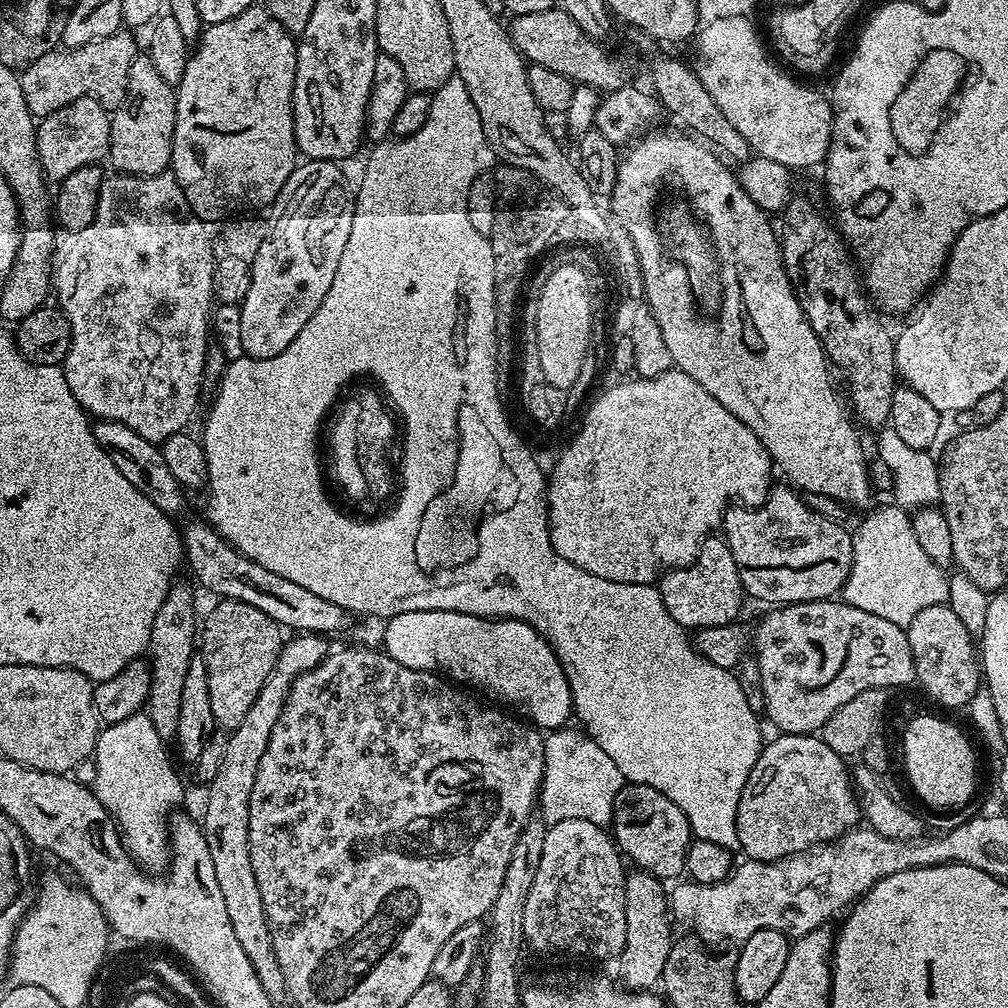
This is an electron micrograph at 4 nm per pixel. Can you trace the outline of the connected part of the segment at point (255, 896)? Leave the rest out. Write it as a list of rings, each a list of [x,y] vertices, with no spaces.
[[[303,633],[291,638],[283,645],[273,672],[246,712],[244,720],[229,733],[222,766],[213,780],[206,784],[208,797],[204,800],[202,819],[206,846],[210,846],[210,859],[214,861],[214,878],[218,878],[230,926],[234,926],[234,934],[242,950],[246,950],[246,958],[250,958],[250,966],[254,968],[258,982],[262,982],[262,990],[273,998],[285,995],[284,979],[278,958],[274,958],[266,910],[262,906],[262,894],[258,894],[258,880],[254,878],[254,862],[250,862],[250,798],[254,778],[258,778],[258,766],[268,752],[270,738],[280,720],[293,682],[302,673],[316,668],[330,651],[330,646],[325,642],[327,639],[317,633]]]

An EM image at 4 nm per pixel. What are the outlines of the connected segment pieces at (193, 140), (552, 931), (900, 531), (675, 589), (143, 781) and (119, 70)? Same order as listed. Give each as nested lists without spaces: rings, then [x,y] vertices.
[[[253,6],[242,10],[242,14],[234,14],[234,18],[226,18],[226,22],[209,24],[200,33],[198,43],[191,49],[186,62],[185,73],[179,84],[175,85],[176,121],[174,122],[174,138],[172,139],[172,163],[170,171],[176,176],[178,186],[185,192],[189,210],[203,222],[218,220],[227,221],[241,214],[256,214],[269,204],[275,205],[280,196],[282,186],[290,178],[290,174],[298,166],[296,139],[294,138],[294,114],[292,99],[294,98],[294,78],[296,77],[296,45],[293,33],[286,31],[262,6]]]
[[[583,818],[567,819],[549,827],[546,842],[542,842],[542,858],[538,858],[538,874],[534,874],[534,886],[530,886],[530,895],[526,897],[526,918],[522,918],[524,939],[529,949],[536,952],[561,952],[564,956],[585,956],[588,960],[608,960],[619,957],[620,951],[626,946],[626,894],[624,881],[626,879],[625,861],[616,846],[615,840],[603,827],[594,825]]]
[[[896,504],[871,512],[854,528],[852,569],[844,583],[842,599],[845,604],[858,606],[858,610],[886,618],[886,622],[907,626],[918,610],[947,601],[949,577],[945,569],[934,566],[922,546],[918,546],[909,513],[904,513]]]
[[[713,534],[704,541],[700,547],[700,553],[694,558],[692,564],[687,564],[685,568],[674,568],[670,572],[664,573],[658,581],[660,597],[674,622],[678,622],[680,627],[685,630],[699,630],[709,628],[710,626],[726,626],[735,624],[741,619],[740,607],[746,601],[746,593],[740,575],[738,566],[734,562],[734,554],[730,554],[728,543],[719,535]]]
[[[137,714],[107,725],[96,738],[94,753],[96,797],[111,812],[122,833],[124,847],[148,870],[160,870],[169,863],[170,828],[166,821],[171,808],[184,796],[184,784],[172,769],[164,748],[166,742],[154,730],[154,722],[146,714]]]
[[[128,30],[110,34],[110,38],[98,38],[98,42],[86,42],[86,46],[77,48],[57,47],[43,54],[34,63],[19,73],[22,86],[22,98],[26,98],[26,106],[32,111],[33,117],[43,118],[54,114],[54,110],[62,110],[70,102],[78,98],[94,98],[103,108],[115,110],[126,98],[126,82],[130,78],[130,66],[138,54],[136,40]]]

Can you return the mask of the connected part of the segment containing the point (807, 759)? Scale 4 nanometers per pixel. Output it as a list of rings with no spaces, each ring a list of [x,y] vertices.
[[[779,733],[777,737],[761,747],[758,762],[754,762],[754,770],[750,770],[746,786],[742,786],[742,798],[738,798],[739,851],[745,852],[743,855],[749,860],[781,860],[818,848],[851,832],[862,816],[850,768],[844,765],[847,764],[845,757],[830,750],[816,734]]]

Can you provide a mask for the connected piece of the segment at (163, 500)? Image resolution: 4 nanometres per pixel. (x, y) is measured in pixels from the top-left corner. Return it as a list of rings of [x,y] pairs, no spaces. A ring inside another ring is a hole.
[[[96,420],[92,424],[92,432],[96,435],[96,441],[100,443],[102,450],[110,454],[114,466],[118,466],[118,470],[122,470],[122,475],[130,481],[130,486],[142,490],[142,494],[146,494],[146,498],[150,498],[150,502],[154,502],[158,510],[170,517],[179,517],[179,512],[184,508],[185,489],[181,488],[174,474],[170,474],[159,447],[153,441],[142,438],[142,434],[134,434],[130,426],[122,426],[122,422],[113,420]]]

